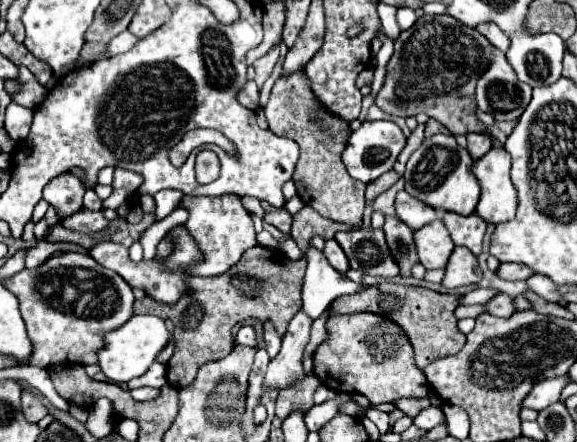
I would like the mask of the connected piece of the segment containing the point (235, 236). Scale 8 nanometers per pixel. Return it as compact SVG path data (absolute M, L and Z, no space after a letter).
M184 196L180 206L188 208L190 218L186 220L186 226L206 256L206 260L192 270L192 274L196 274L196 276L224 274L230 266L234 266L240 260L244 250L258 244L250 212L242 206L240 198L234 198L234 196L218 196L218 198Z

